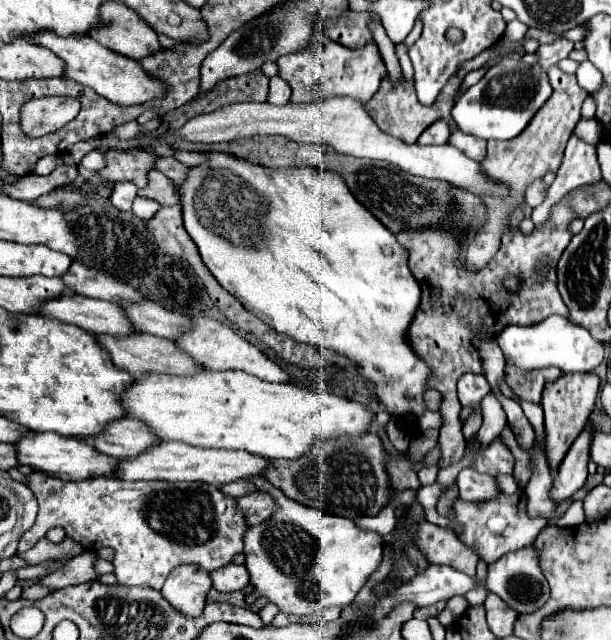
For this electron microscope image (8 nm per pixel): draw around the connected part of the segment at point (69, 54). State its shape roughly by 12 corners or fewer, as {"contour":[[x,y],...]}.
{"contour":[[33,32],[63,78],[121,106],[163,96],[139,62],[87,34]]}

